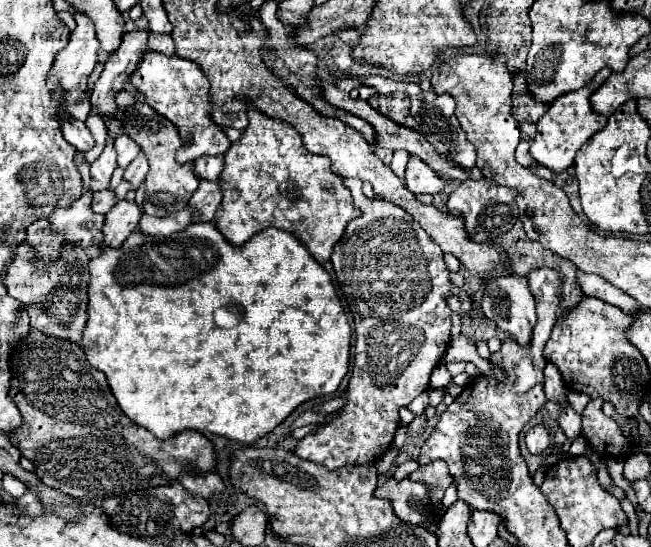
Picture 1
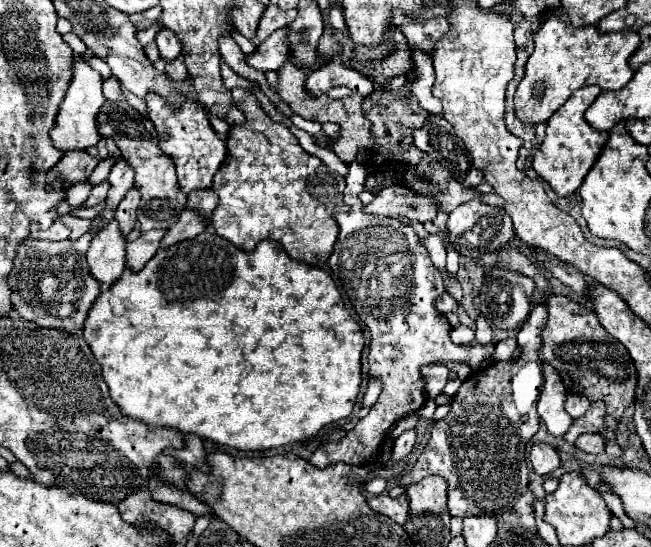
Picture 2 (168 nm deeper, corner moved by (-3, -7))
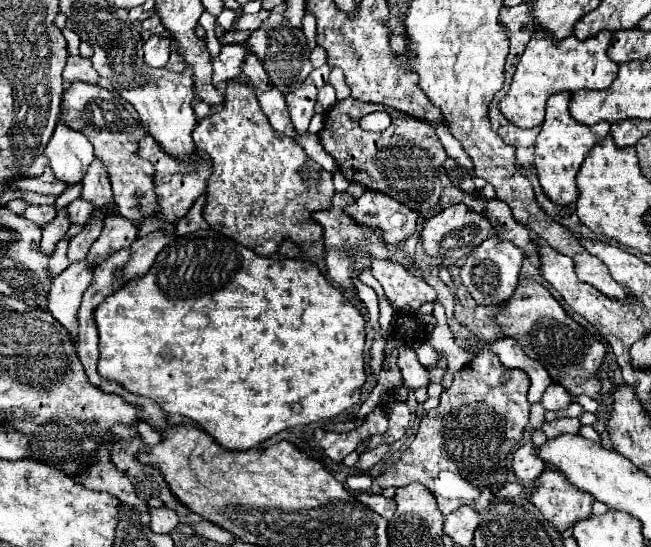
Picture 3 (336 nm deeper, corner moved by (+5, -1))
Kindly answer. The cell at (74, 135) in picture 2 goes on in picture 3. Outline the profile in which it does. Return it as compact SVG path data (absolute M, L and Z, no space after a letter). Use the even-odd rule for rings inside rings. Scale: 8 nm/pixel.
M58 120L44 156L50 160L50 168L58 180L74 184L82 180L86 166L94 158L94 148L82 132L76 132L64 120Z

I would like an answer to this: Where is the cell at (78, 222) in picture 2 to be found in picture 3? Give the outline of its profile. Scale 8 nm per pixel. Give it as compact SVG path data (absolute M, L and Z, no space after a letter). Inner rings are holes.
M64 237L56 245L54 256L52 256L52 260L50 260L50 266L48 266L48 268L52 270L52 274L54 274L54 276L56 276L56 274L60 274L64 268L68 268L68 266L70 266L67 256L68 244L69 240Z

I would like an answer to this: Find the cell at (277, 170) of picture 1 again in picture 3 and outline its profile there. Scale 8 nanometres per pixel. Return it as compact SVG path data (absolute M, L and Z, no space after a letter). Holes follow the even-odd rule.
M230 80L226 84L224 96L224 106L214 114L202 118L192 132L198 152L202 156L206 154L212 160L212 176L208 180L204 206L206 222L212 230L252 248L258 256L274 256L278 252L278 246L286 240L294 242L298 248L302 248L304 244L320 242L324 230L312 218L312 212L320 208L330 208L332 196L336 192L332 186L332 174L314 166L306 152L292 138L282 136L270 126L250 84L244 86L238 80Z

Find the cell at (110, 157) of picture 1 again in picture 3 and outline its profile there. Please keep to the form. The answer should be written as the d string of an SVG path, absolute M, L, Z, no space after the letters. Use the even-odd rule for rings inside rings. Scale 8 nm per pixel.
M76 198L70 206L68 206L68 214L70 214L70 220L72 222L78 222L78 224L84 224L86 222L86 216L94 210L94 206L84 200L84 198Z

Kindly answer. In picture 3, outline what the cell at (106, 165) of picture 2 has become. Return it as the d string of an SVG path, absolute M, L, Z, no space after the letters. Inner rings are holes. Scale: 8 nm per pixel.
M78 183L66 188L66 190L61 194L61 196L58 196L55 201L54 206L56 210L67 207L72 201L78 198L80 196L82 187L82 183Z

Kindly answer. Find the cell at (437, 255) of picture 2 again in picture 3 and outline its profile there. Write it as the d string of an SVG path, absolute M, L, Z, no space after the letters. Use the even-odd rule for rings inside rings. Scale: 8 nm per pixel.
M366 190L358 200L346 206L346 212L360 224L382 228L388 244L408 240L416 232L416 222L420 218L416 210L410 210L388 194L374 190Z

